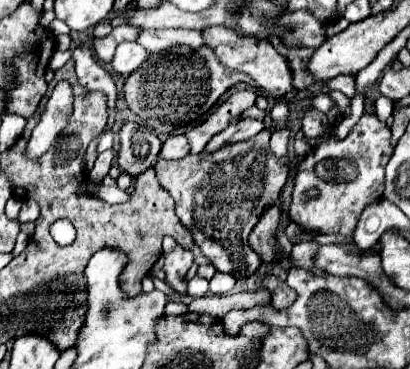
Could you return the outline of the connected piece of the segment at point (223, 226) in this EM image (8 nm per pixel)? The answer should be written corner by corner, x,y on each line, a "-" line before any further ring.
265,128
249,140
223,146
223,150
217,150
203,162
189,154
177,164
175,160
157,160
153,166
159,184
175,198
179,220
187,224
203,256
207,256
219,272
251,276
261,264
261,258
247,246
247,236
265,206
277,204
291,164
289,158
271,156
269,136
271,130

